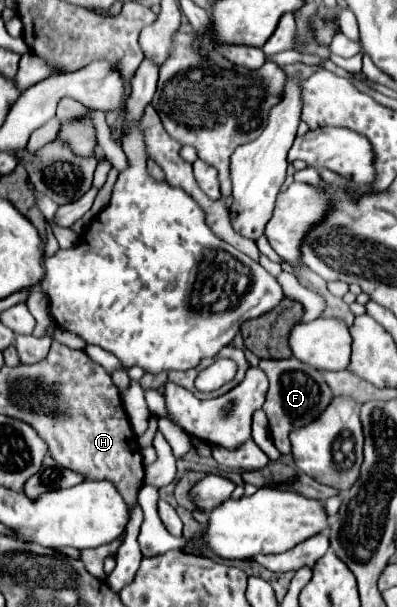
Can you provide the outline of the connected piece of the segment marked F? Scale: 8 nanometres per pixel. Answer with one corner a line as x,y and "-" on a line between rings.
294,356
286,360
262,360
260,368
266,372
270,380
270,388
262,410
268,416
272,440
282,454
290,454
290,432
318,418
324,406
328,406
328,400
332,400
332,392
316,368
306,366

